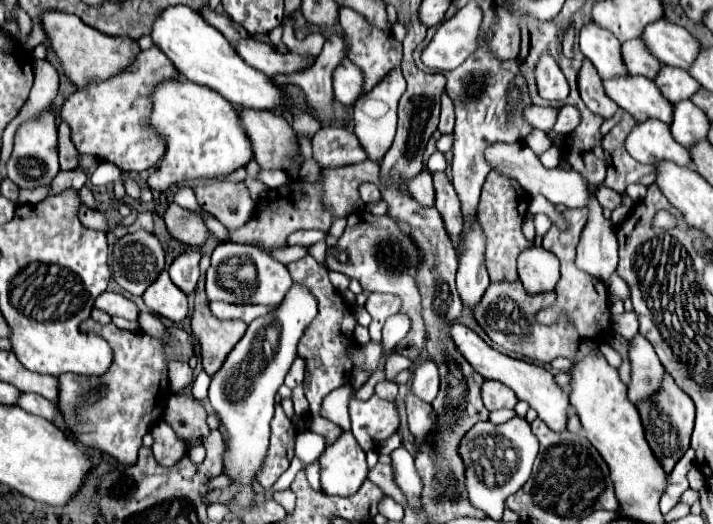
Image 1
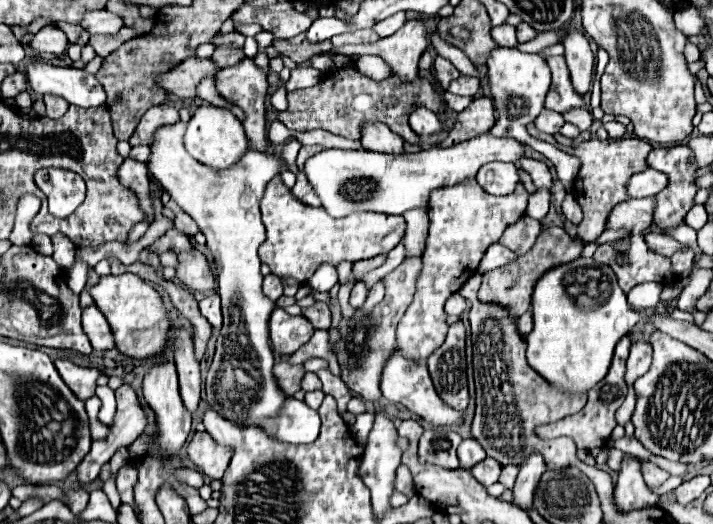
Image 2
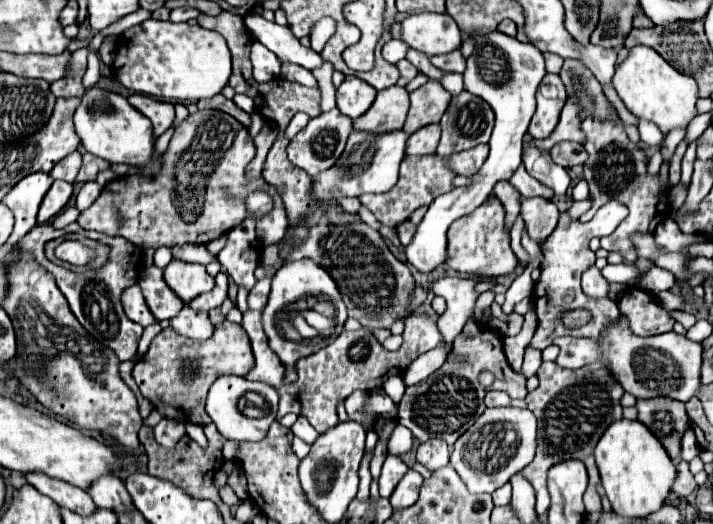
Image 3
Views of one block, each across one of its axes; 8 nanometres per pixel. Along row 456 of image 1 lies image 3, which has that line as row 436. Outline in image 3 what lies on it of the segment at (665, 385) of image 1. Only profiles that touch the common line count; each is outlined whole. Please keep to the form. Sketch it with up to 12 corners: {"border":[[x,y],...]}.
{"border":[[640,400],[638,420],[678,464],[682,430],[688,424],[684,402]]}

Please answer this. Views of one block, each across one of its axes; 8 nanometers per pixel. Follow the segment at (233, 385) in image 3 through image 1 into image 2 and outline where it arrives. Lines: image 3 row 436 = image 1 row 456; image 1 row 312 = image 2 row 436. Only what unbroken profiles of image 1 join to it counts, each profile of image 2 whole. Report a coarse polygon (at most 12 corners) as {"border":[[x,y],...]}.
{"border":[[288,398],[280,416],[264,420],[264,434],[280,442],[310,444],[320,416]]}

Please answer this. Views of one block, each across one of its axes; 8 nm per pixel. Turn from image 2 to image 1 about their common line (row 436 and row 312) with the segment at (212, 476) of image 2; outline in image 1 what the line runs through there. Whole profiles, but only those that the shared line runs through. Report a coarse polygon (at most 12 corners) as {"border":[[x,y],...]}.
{"border":[[196,286],[192,332],[202,366],[212,376],[244,336],[242,320],[212,316]]}

